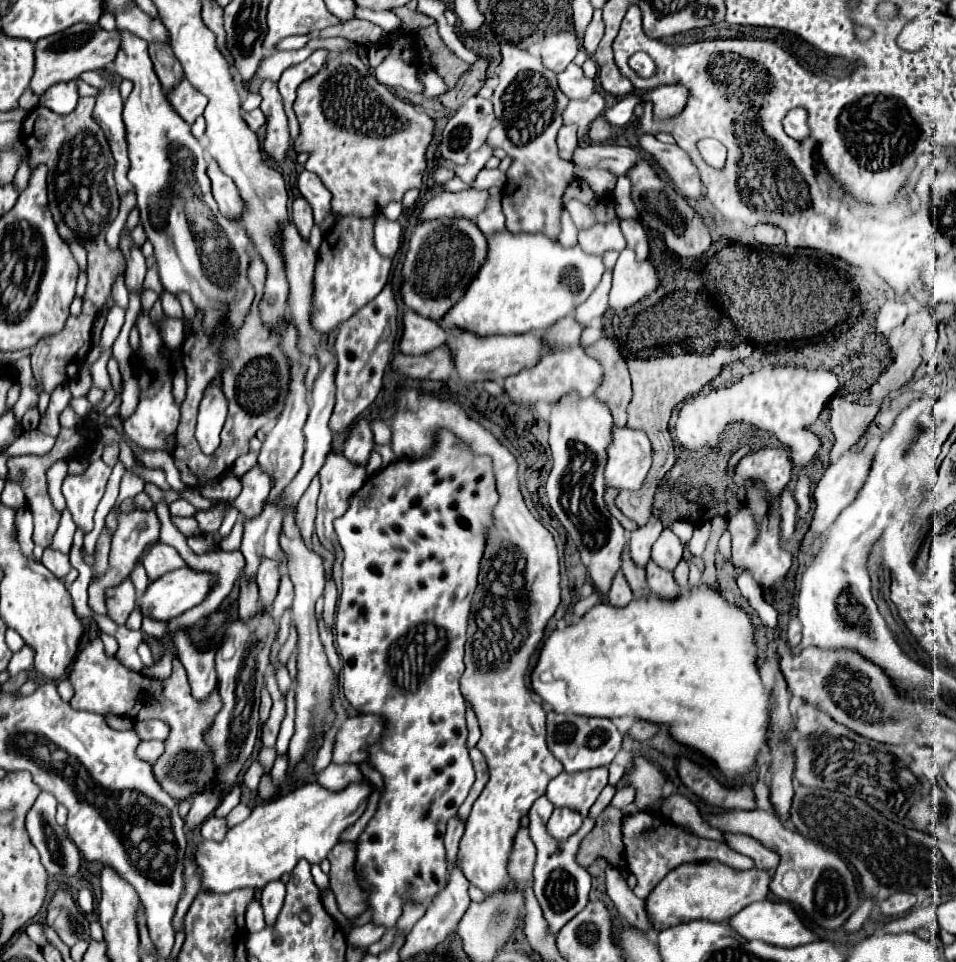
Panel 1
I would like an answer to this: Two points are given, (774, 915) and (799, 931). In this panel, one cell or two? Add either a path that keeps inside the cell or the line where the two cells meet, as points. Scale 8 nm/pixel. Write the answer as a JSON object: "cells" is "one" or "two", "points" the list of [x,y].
{"cells":"one","points":[[776,928]]}

